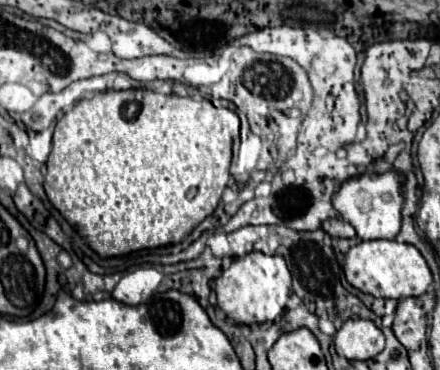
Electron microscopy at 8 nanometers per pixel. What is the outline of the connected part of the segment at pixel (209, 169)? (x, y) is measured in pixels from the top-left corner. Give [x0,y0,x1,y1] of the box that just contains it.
[45,90,239,256]

